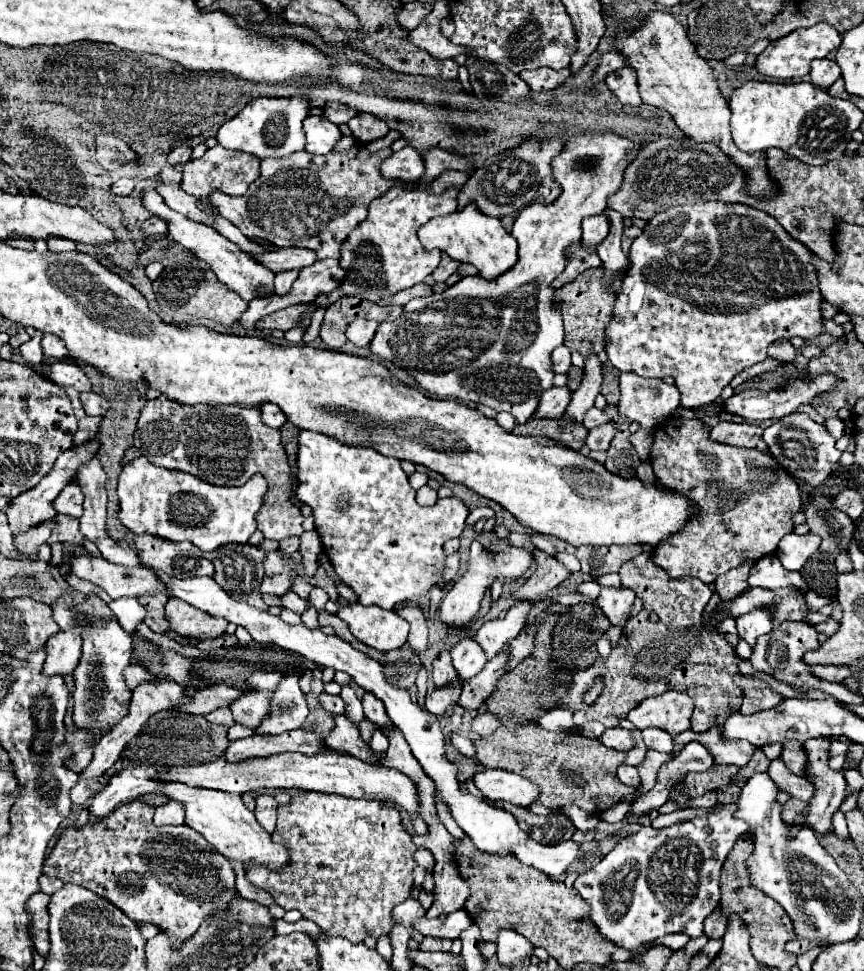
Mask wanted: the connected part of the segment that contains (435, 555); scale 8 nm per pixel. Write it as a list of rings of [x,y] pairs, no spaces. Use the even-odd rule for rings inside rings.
[[[300,430],[298,434],[298,460],[296,460],[296,488],[294,488],[294,496],[298,502],[302,504],[308,504],[312,508],[312,516],[314,516],[314,530],[318,532],[320,540],[322,540],[322,548],[324,548],[324,554],[328,556],[328,560],[332,562],[336,574],[344,580],[344,584],[348,584],[356,594],[358,594],[358,602],[364,604],[364,606],[380,606],[384,610],[392,610],[396,604],[400,602],[406,602],[406,600],[418,600],[420,596],[424,594],[430,594],[430,588],[434,584],[440,584],[442,590],[446,588],[444,584],[444,542],[448,538],[458,538],[466,526],[466,518],[470,514],[470,508],[456,496],[450,496],[450,498],[440,498],[434,506],[418,506],[416,500],[414,500],[414,488],[408,484],[408,476],[404,474],[404,470],[400,468],[400,460],[396,458],[388,458],[388,456],[382,456],[378,454],[374,448],[366,448],[366,446],[348,446],[348,444],[340,444],[338,440],[330,438],[330,436],[324,436],[324,434],[318,434],[318,432],[310,432],[310,430]]]

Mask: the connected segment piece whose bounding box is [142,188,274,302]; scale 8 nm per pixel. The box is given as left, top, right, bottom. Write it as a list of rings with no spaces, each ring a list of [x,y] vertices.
[[[148,188],[148,190],[144,192],[142,204],[144,204],[144,208],[150,210],[154,216],[166,220],[166,222],[168,222],[168,234],[170,234],[178,244],[182,244],[184,248],[192,250],[198,258],[202,258],[204,262],[208,262],[210,268],[214,270],[214,274],[218,276],[218,280],[220,280],[226,288],[238,292],[242,300],[250,302],[250,300],[262,296],[260,290],[264,290],[266,296],[274,294],[274,284],[272,284],[272,282],[274,282],[274,274],[272,274],[270,270],[266,270],[262,264],[258,264],[254,258],[250,258],[248,254],[240,252],[238,246],[234,246],[230,240],[226,240],[226,238],[224,238],[222,234],[218,234],[214,228],[210,228],[210,226],[206,226],[206,224],[198,224],[198,222],[194,222],[194,220],[190,220],[190,218],[186,218],[186,216],[182,216],[182,214],[178,214],[178,212],[172,212],[172,210],[164,204],[164,200],[160,198],[160,194],[154,192],[154,188]]]

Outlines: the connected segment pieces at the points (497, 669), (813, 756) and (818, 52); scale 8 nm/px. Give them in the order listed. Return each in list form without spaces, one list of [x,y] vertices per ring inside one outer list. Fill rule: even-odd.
[[[508,646],[496,658],[486,662],[486,666],[482,668],[480,674],[476,674],[474,678],[464,682],[458,704],[466,710],[478,710],[482,706],[482,702],[496,688],[496,682],[506,674],[506,670],[504,670],[506,662],[508,662]]]
[[[806,740],[802,744],[804,752],[806,752],[806,772],[804,778],[810,780],[810,784],[814,786],[814,796],[810,798],[808,806],[802,810],[804,820],[792,824],[794,832],[790,832],[790,836],[798,834],[798,828],[810,828],[816,832],[816,836],[824,836],[834,832],[832,826],[832,816],[834,812],[840,808],[840,804],[846,798],[846,782],[844,782],[844,770],[832,770],[828,766],[828,758],[830,758],[830,742],[828,740]]]
[[[818,22],[810,28],[802,28],[802,30],[794,30],[784,38],[778,38],[774,42],[770,42],[770,46],[756,58],[756,70],[762,76],[770,76],[770,78],[780,78],[780,80],[790,80],[790,78],[802,78],[806,74],[810,74],[810,62],[814,58],[826,58],[832,50],[836,50],[842,42],[842,36],[838,34],[838,30],[826,22]]]

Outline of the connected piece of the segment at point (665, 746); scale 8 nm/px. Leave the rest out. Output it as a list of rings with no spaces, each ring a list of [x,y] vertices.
[[[644,728],[642,730],[642,740],[648,746],[648,750],[656,750],[656,752],[672,752],[672,736],[660,728]]]

